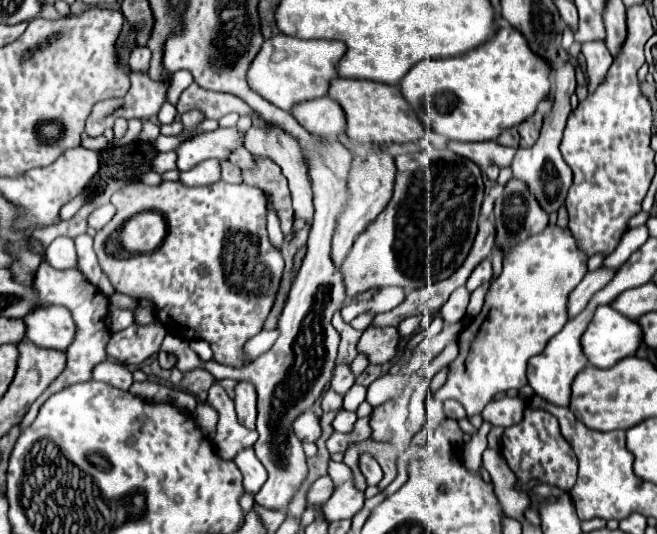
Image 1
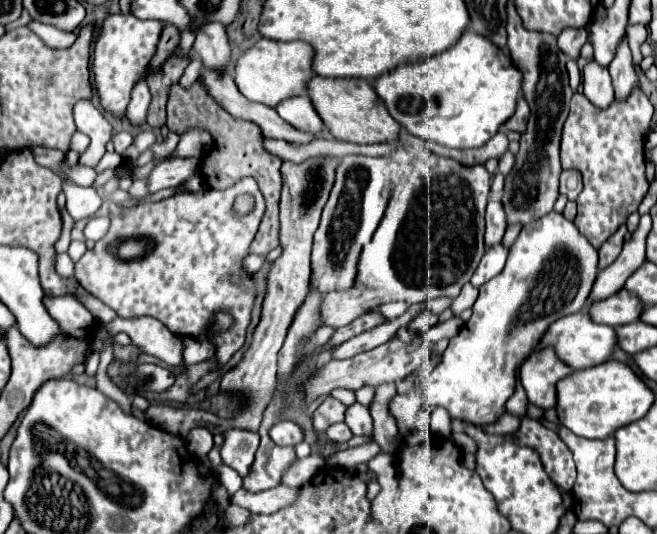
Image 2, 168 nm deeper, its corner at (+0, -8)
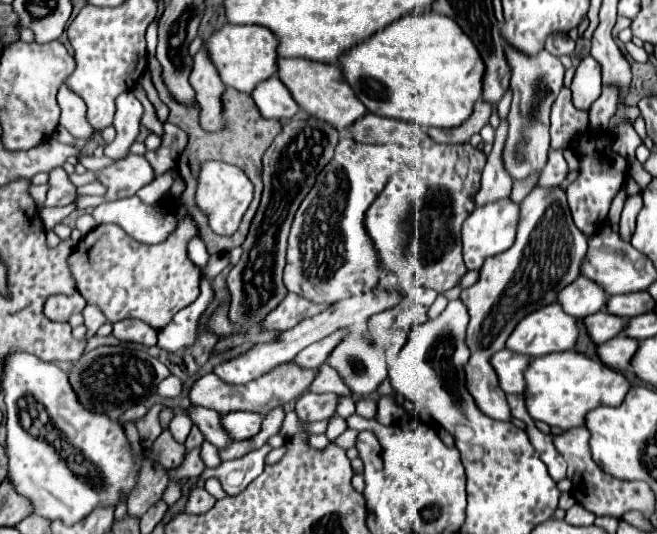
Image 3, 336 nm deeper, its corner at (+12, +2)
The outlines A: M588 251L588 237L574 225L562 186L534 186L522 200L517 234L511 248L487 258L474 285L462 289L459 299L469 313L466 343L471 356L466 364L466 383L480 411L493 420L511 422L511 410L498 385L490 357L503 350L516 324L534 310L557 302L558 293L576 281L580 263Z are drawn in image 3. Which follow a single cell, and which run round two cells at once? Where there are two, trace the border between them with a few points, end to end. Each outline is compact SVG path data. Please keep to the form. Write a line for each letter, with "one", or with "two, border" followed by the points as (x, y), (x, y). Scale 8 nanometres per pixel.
A: one

